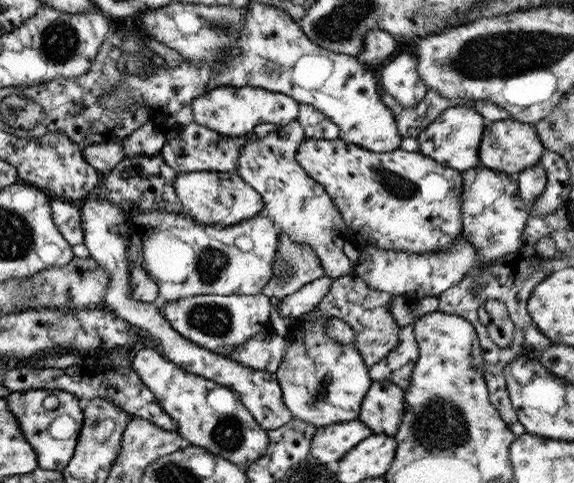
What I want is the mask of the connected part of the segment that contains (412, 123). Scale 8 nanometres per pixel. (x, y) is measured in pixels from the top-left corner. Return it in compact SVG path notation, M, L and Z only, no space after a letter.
M426 90L422 100L416 106L400 106L392 96L388 96L386 92L380 92L382 103L392 111L397 126L398 134L401 138L415 138L430 124L435 118L442 114L447 108L464 105L472 107L472 100L460 100L460 98L444 98L432 90Z

